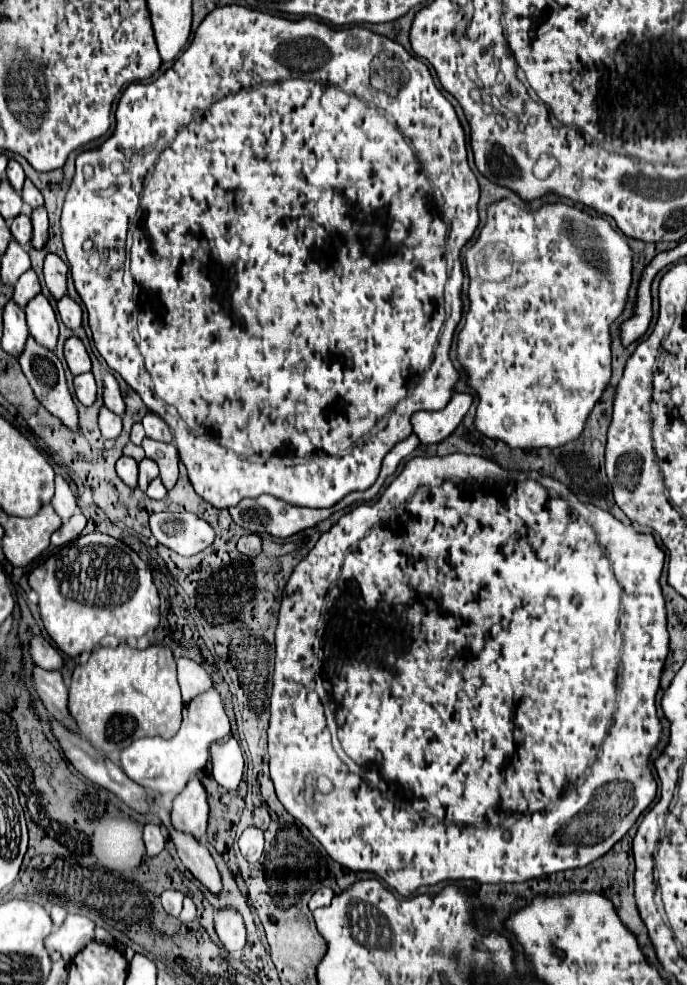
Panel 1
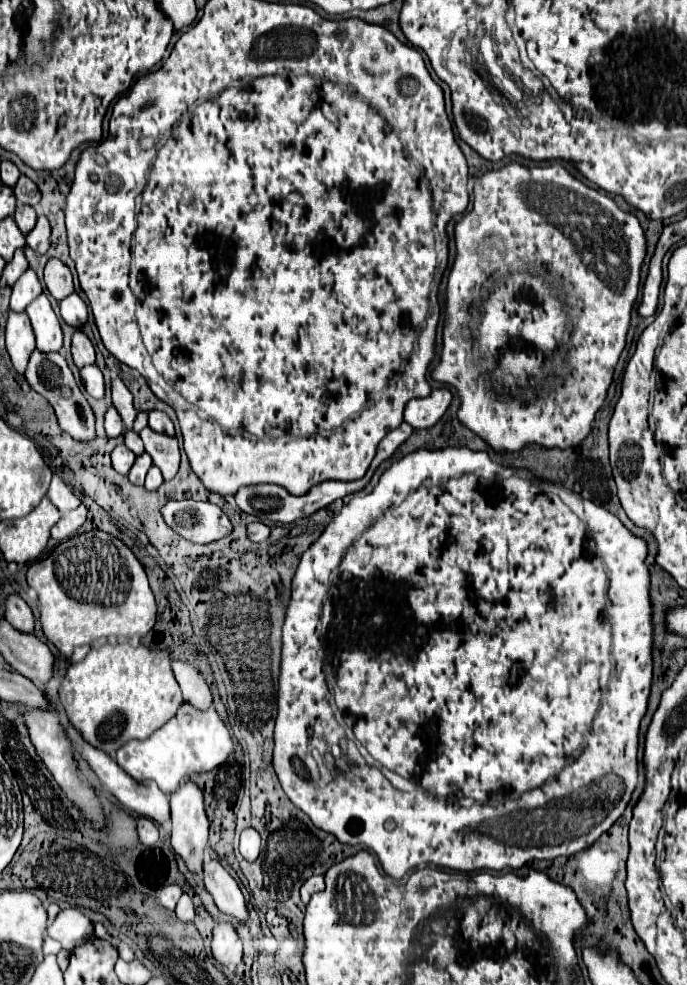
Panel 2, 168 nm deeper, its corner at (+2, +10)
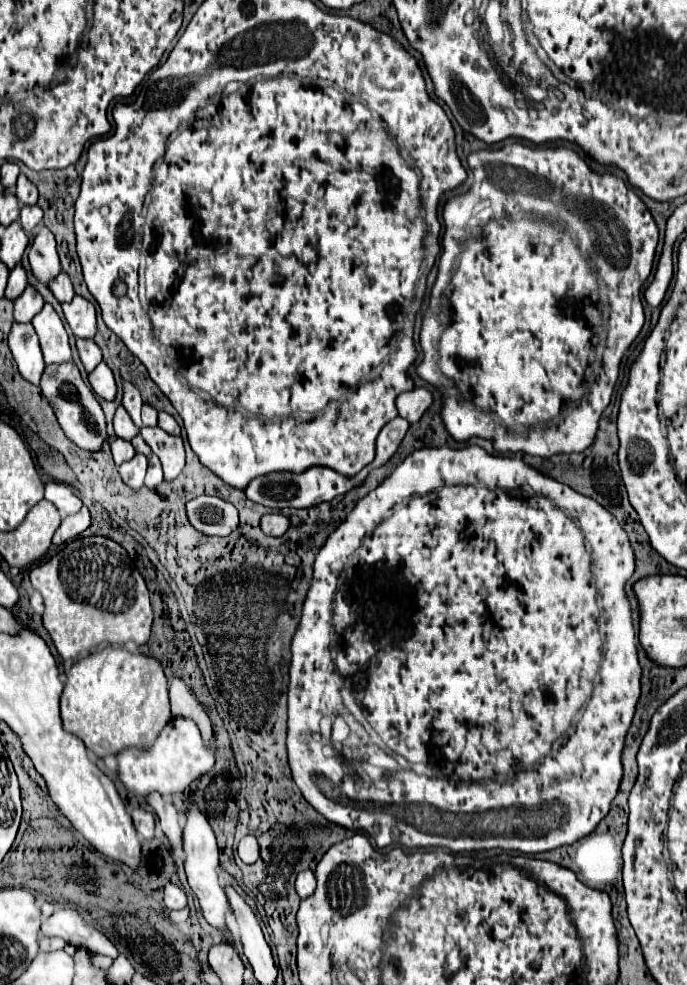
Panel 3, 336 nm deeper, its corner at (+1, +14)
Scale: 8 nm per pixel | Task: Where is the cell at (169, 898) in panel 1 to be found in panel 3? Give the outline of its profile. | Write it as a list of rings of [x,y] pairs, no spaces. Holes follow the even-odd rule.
[[[167,883],[165,885],[165,907],[167,909],[183,909],[187,905],[187,895],[181,887]]]

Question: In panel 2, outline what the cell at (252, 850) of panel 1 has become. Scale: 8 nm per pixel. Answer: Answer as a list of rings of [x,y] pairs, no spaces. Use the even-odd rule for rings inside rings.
[[[244,829],[240,835],[240,853],[242,857],[252,863],[260,855],[260,835],[256,829]]]

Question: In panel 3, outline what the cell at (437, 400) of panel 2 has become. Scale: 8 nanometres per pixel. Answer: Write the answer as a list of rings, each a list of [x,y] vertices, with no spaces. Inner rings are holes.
[[[417,387],[417,389],[401,393],[401,397],[397,397],[399,415],[403,419],[407,419],[409,423],[417,423],[431,405],[433,405],[433,395],[425,387]]]

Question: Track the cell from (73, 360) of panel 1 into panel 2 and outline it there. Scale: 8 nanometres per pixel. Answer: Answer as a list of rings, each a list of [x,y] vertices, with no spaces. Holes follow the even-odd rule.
[[[76,329],[74,337],[72,337],[72,357],[74,357],[74,363],[76,363],[78,369],[96,363],[94,345],[92,345],[92,341],[80,329]]]

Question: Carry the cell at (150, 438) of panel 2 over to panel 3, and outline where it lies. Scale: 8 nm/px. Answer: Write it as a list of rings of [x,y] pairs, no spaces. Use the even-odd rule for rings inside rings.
[[[143,427],[141,435],[151,451],[161,459],[165,479],[175,479],[185,467],[185,449],[183,441],[177,435],[169,435],[159,427]]]

